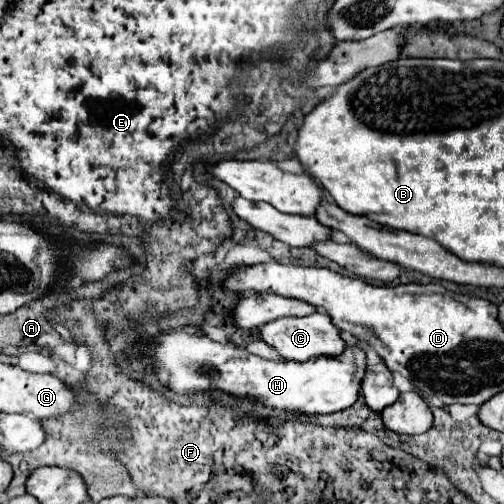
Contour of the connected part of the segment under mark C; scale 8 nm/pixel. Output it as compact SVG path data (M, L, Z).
M312 313L306 317L280 317L262 325L258 329L258 335L264 343L276 349L286 361L298 361L298 363L304 363L312 357L338 357L346 349L338 329L334 327L332 319L326 313Z

